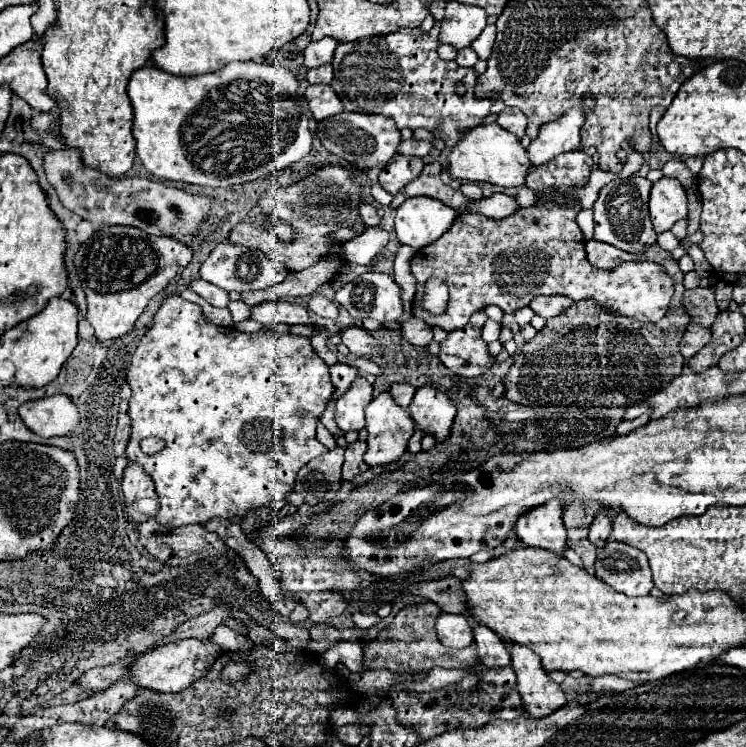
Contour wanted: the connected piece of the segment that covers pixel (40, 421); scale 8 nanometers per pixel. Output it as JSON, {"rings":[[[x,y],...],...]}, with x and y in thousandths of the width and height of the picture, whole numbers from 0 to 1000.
{"rings":[[[67,529],[27,542],[24,556],[32,569],[54,585],[91,582],[107,566],[107,550],[91,529]]]}

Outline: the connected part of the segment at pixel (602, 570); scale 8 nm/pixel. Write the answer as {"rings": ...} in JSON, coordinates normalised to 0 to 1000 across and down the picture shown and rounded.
{"rings":[[[812,724],[796,762],[799,772],[839,797],[869,797],[877,786],[866,740],[834,724]]]}

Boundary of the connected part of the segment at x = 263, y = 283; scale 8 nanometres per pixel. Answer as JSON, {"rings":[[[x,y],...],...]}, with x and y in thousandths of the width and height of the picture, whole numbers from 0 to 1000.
{"rings":[[[303,323],[290,325],[290,331],[282,336],[279,347],[268,355],[268,371],[279,379],[287,379],[303,390],[340,390],[340,387],[359,387],[365,382],[373,382],[386,368],[386,360],[381,360],[375,352],[365,349],[357,339],[346,333],[332,333],[327,328],[316,328]]]}

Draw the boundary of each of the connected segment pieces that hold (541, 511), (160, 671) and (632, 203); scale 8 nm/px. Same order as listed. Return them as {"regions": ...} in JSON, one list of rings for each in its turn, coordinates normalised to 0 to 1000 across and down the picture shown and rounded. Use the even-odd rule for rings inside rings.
{"regions":[[[[743,665],[740,671],[700,687],[689,703],[689,714],[710,732],[727,732],[756,743],[759,705],[753,697],[753,684],[753,671]]],[[[247,855],[239,861],[225,861],[217,866],[209,866],[206,871],[182,877],[174,885],[174,909],[196,922],[206,922],[206,925],[217,925],[217,928],[231,928],[231,925],[247,925],[252,922],[260,912],[271,909],[279,896],[284,893],[284,888],[292,882],[292,877],[298,874],[295,863],[284,861],[284,858],[268,858],[268,855]]],[[[845,234],[820,240],[796,272],[796,320],[807,325],[818,325],[842,339],[861,339],[874,325],[879,325],[882,313],[874,307],[869,288],[869,261],[874,245],[866,237]]]]}

